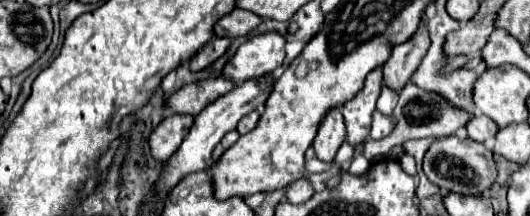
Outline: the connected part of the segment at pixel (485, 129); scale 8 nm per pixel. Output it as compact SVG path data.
M474 116L468 126L468 138L476 140L476 142L486 142L486 140L492 140L498 132L498 126L496 122L492 122L490 118L484 118L484 116Z

